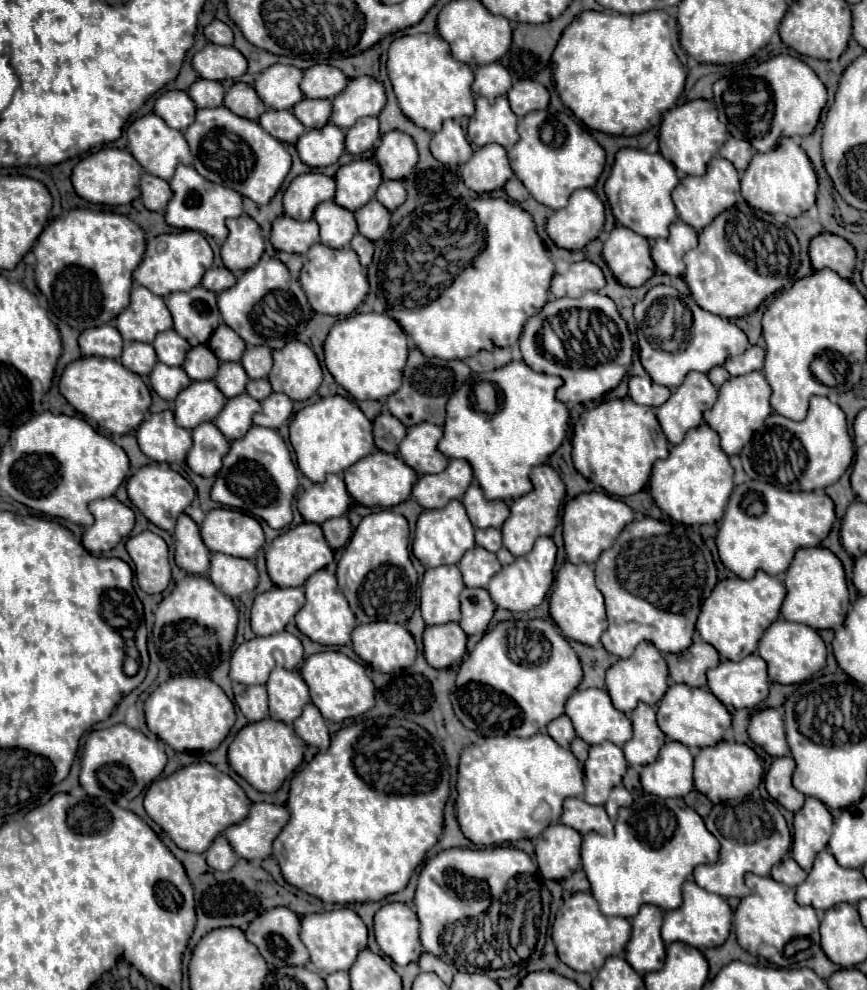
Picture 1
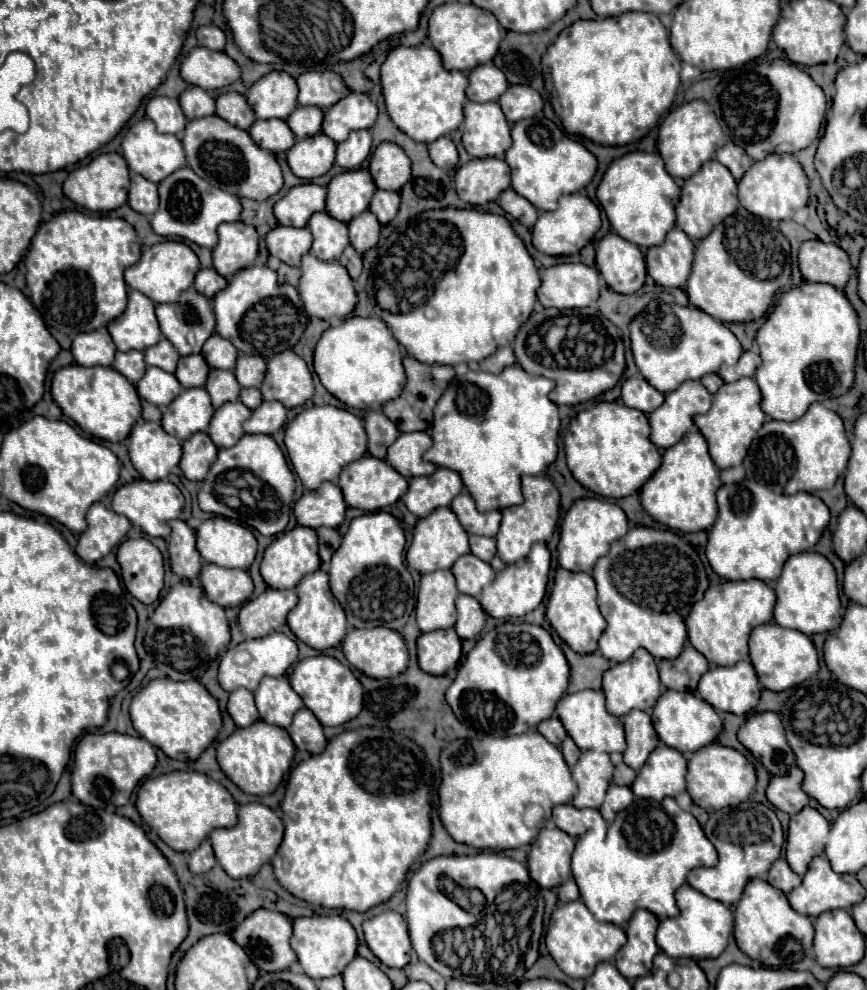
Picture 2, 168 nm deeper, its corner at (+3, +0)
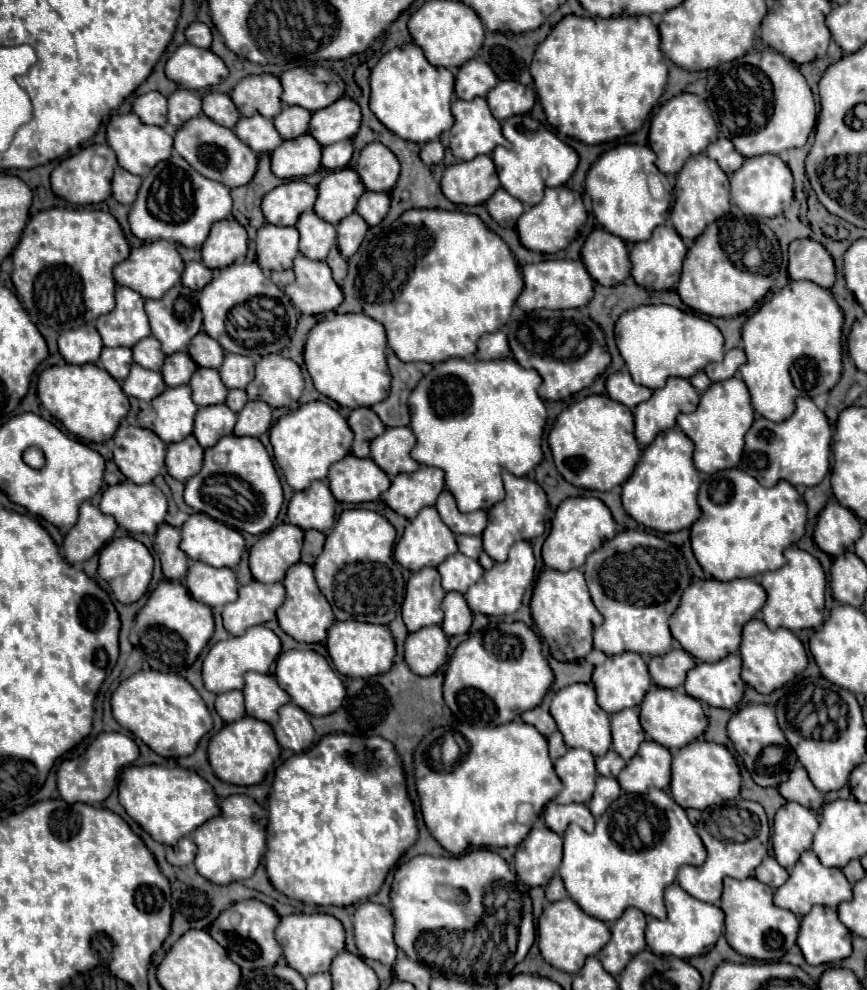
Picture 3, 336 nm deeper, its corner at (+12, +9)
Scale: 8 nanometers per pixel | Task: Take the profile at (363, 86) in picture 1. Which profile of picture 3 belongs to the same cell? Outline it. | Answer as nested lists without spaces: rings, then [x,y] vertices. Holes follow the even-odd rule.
[[[350,97],[338,99],[326,109],[312,113],[308,133],[322,145],[332,145],[344,139],[352,139],[360,129],[362,113],[356,101]]]

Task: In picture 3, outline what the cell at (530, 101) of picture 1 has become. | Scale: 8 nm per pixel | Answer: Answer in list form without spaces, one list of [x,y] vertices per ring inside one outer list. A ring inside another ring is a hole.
[[[500,81],[486,97],[492,115],[504,121],[512,115],[526,115],[534,105],[534,91],[516,81]]]

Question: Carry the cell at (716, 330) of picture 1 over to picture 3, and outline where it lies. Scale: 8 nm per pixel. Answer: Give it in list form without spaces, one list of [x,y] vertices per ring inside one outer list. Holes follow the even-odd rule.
[[[640,305],[626,311],[616,323],[616,345],[632,379],[648,389],[664,387],[670,377],[690,379],[708,363],[720,363],[724,357],[724,337],[718,327],[672,305]]]

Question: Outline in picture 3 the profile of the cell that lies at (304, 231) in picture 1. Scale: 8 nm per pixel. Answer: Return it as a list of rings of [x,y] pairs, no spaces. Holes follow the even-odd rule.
[[[270,223],[260,227],[256,237],[256,261],[260,267],[268,271],[292,269],[292,261],[298,255],[298,237],[296,227],[276,227]]]

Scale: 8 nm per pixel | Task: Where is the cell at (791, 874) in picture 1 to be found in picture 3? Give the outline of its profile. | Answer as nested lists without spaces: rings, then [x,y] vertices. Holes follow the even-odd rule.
[[[768,855],[758,867],[756,867],[756,879],[760,879],[760,883],[778,889],[780,885],[784,885],[788,881],[788,871],[772,857]]]

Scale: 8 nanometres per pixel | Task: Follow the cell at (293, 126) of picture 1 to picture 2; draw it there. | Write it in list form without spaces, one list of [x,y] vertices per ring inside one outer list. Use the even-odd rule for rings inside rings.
[[[271,118],[271,120],[255,120],[253,126],[249,128],[249,134],[253,140],[271,152],[287,152],[295,144],[293,132],[289,132],[289,126],[281,118]]]

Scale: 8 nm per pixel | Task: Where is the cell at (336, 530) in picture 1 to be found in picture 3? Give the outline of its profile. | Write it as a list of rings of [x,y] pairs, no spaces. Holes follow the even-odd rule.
[[[314,529],[306,531],[306,535],[304,535],[304,549],[302,549],[302,559],[300,561],[308,563],[308,565],[314,565],[314,561],[320,555],[322,547],[324,547],[324,533],[314,531]]]

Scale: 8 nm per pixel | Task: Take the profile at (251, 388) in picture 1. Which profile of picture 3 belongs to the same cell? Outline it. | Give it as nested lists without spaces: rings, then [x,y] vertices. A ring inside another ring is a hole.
[[[232,389],[232,391],[228,391],[228,397],[226,397],[226,405],[234,411],[234,413],[240,413],[240,409],[244,407],[244,403],[248,401],[248,397],[246,397],[246,391],[240,391],[240,389]]]

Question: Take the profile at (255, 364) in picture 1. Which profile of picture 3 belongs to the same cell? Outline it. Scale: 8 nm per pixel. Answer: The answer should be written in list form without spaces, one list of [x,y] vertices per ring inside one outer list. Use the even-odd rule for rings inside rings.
[[[226,353],[218,373],[226,389],[246,389],[254,375],[254,361],[248,359],[246,355]]]

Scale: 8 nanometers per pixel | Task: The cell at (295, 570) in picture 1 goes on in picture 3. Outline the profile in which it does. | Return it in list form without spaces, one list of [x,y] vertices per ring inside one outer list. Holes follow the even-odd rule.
[[[282,523],[266,531],[250,549],[250,571],[260,583],[278,583],[290,565],[300,561],[304,531]]]

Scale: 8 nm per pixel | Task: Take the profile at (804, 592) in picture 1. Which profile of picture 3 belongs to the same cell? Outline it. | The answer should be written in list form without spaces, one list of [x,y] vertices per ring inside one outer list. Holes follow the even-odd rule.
[[[788,547],[788,551],[784,551],[784,557],[786,557],[786,565],[782,565],[776,571],[764,573],[760,581],[760,585],[768,595],[762,607],[764,623],[768,623],[768,627],[772,629],[778,629],[778,627],[784,627],[790,631],[814,629],[824,621],[824,595],[826,595],[824,571],[816,557],[812,557],[810,553],[798,547]]]

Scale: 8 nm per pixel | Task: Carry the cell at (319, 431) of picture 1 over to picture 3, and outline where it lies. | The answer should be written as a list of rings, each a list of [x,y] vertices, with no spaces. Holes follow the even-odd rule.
[[[312,401],[302,405],[298,411],[282,417],[270,429],[270,443],[274,449],[274,457],[294,491],[304,491],[312,481],[326,481],[328,467],[350,453],[352,447],[352,431],[346,419],[332,409],[328,403]]]

